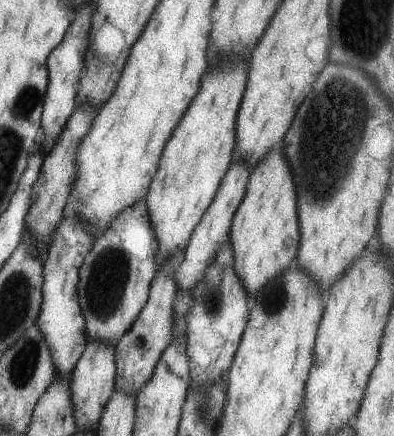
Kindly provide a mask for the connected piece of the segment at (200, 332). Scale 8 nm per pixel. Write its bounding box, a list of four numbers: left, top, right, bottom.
[184,241,249,387]

